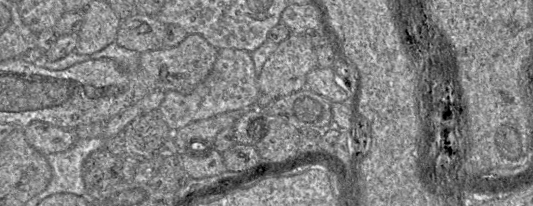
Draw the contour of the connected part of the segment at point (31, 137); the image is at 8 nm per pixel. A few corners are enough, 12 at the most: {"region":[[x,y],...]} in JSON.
{"region":[[44,122],[23,128],[27,142],[45,156],[78,140],[75,129]]}

